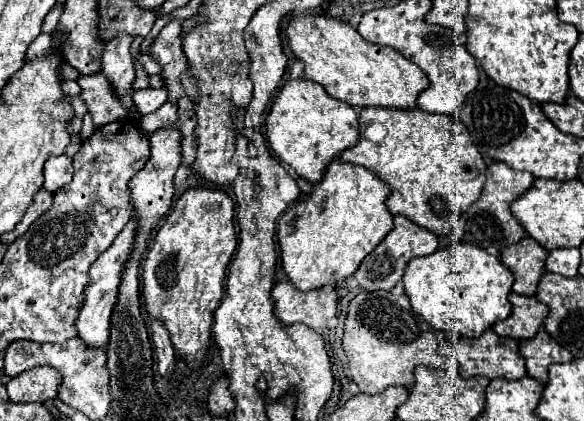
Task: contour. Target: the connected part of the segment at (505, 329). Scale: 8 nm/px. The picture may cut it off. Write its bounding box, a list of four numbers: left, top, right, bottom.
[492,295,548,339]

